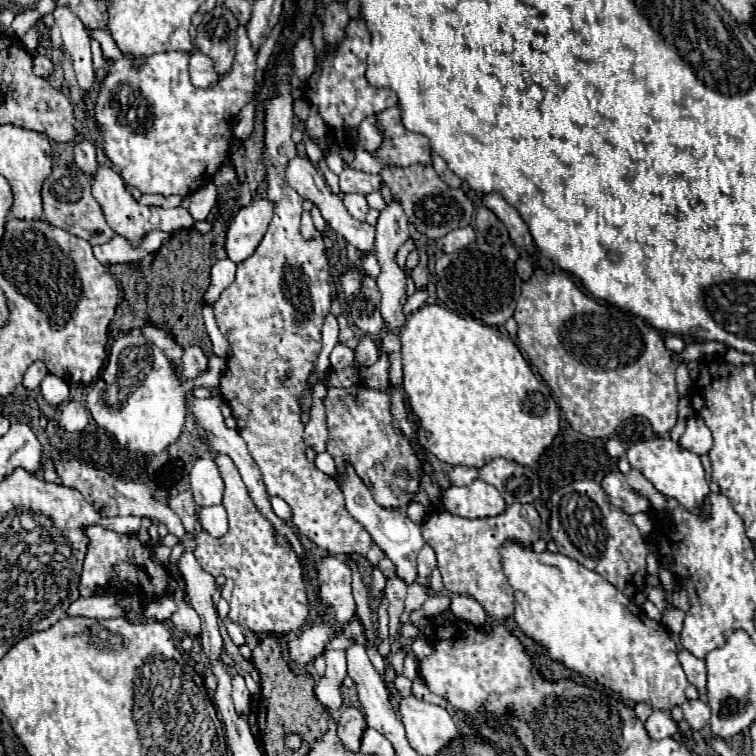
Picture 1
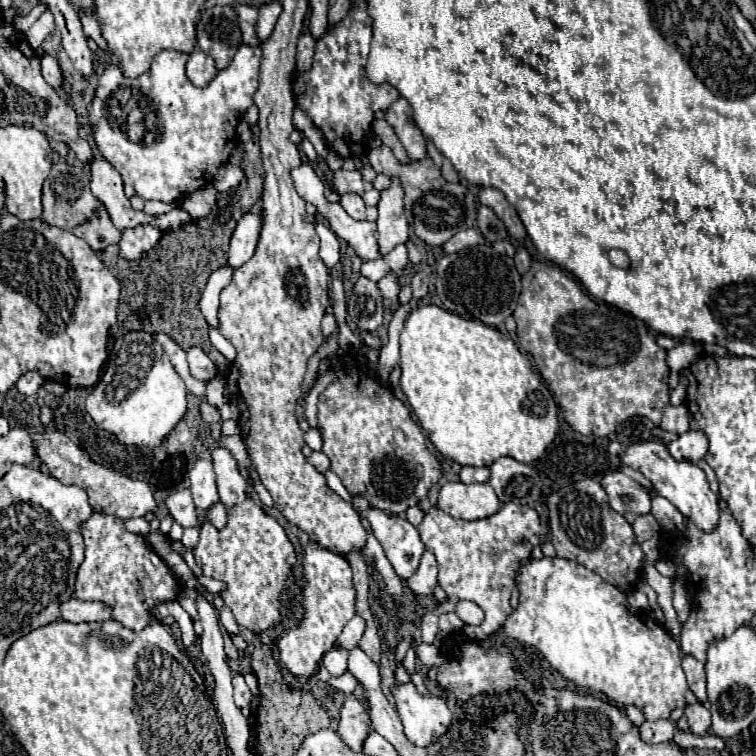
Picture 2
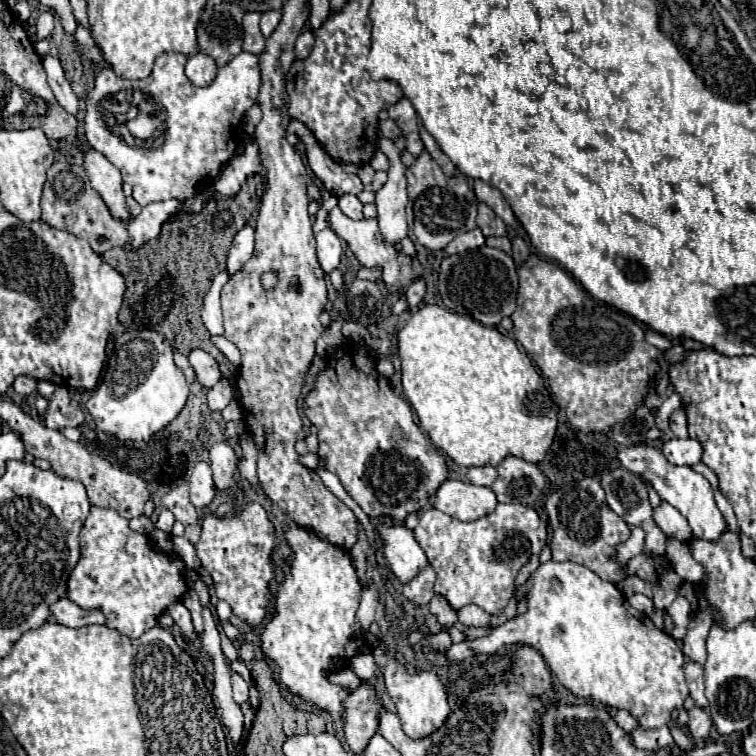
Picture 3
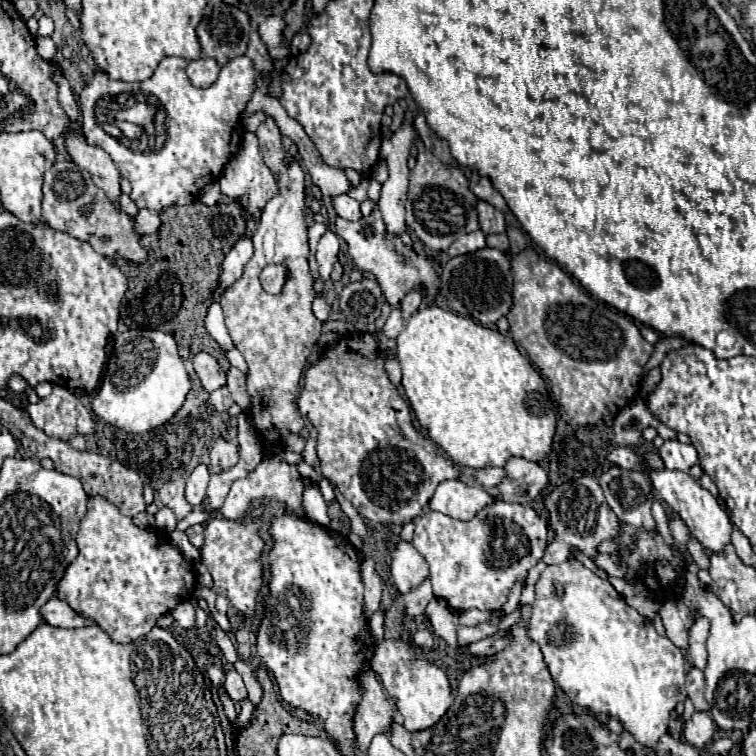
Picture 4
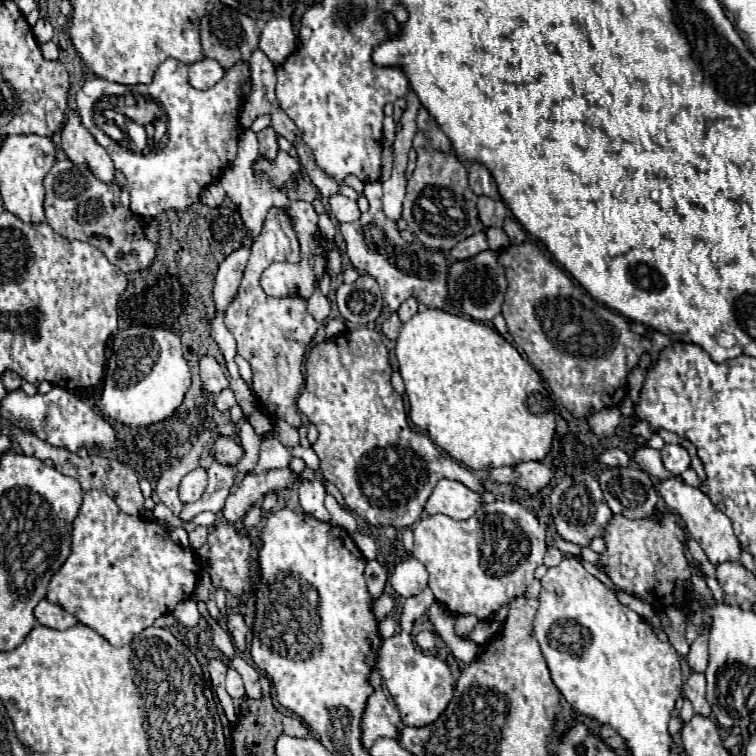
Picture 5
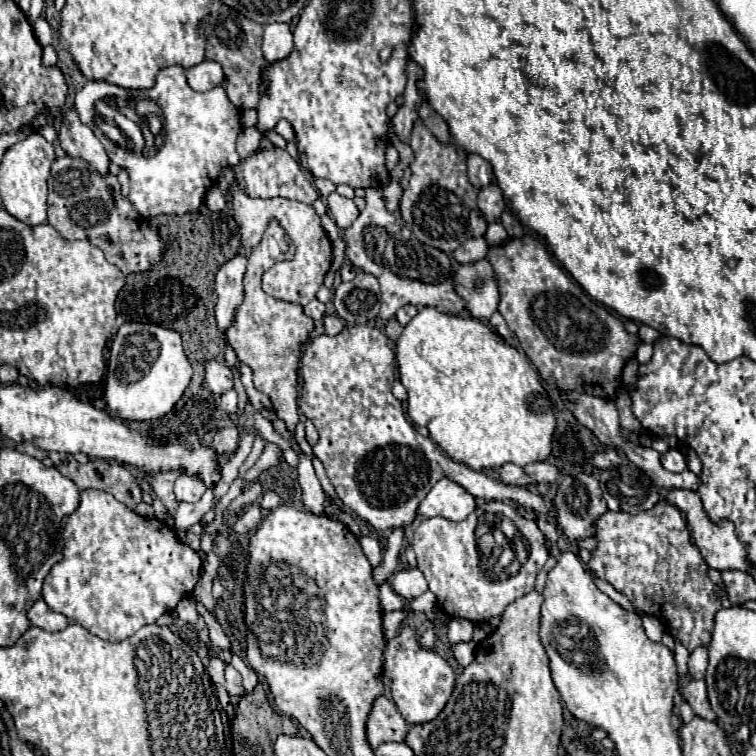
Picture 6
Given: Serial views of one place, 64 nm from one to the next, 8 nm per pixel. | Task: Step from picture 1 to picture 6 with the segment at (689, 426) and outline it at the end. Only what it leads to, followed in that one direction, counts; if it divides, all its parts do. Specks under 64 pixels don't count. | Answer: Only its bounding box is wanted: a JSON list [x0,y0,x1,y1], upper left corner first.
[662,448,686,472]

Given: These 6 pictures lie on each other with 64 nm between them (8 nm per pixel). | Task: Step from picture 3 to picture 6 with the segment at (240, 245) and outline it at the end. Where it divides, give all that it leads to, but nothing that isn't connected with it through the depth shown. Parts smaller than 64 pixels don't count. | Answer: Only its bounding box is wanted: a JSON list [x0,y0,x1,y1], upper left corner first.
[216,254,248,330]

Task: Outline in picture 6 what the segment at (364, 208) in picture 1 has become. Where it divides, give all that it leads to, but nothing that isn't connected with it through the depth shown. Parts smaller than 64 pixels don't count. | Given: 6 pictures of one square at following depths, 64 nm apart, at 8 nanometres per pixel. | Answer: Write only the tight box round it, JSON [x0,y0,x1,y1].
[328,192,358,230]

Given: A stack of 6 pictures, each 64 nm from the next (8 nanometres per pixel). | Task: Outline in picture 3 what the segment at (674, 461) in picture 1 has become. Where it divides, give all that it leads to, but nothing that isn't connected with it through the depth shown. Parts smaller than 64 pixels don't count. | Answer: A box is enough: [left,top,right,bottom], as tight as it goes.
[618,444,726,540]

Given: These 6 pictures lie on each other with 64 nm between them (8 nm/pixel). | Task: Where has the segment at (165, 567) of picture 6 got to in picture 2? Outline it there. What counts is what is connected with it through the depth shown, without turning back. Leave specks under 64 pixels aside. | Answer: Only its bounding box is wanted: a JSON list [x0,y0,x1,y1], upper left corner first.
[76,512,180,632]

